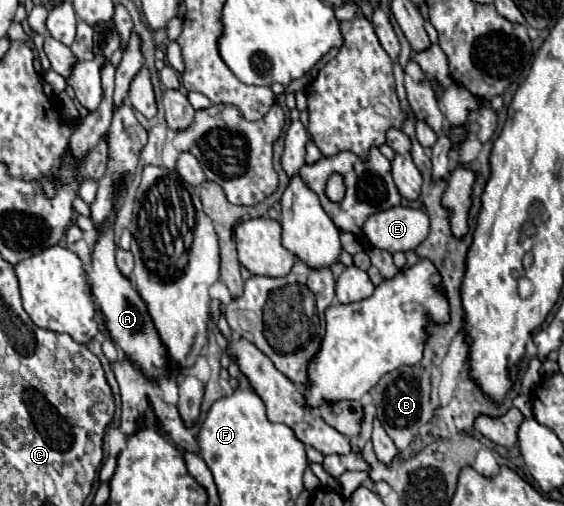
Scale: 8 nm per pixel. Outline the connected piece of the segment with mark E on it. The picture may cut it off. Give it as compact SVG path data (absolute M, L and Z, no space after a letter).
M392 207L368 217L362 229L366 241L388 253L416 249L428 235L428 215L412 207Z

